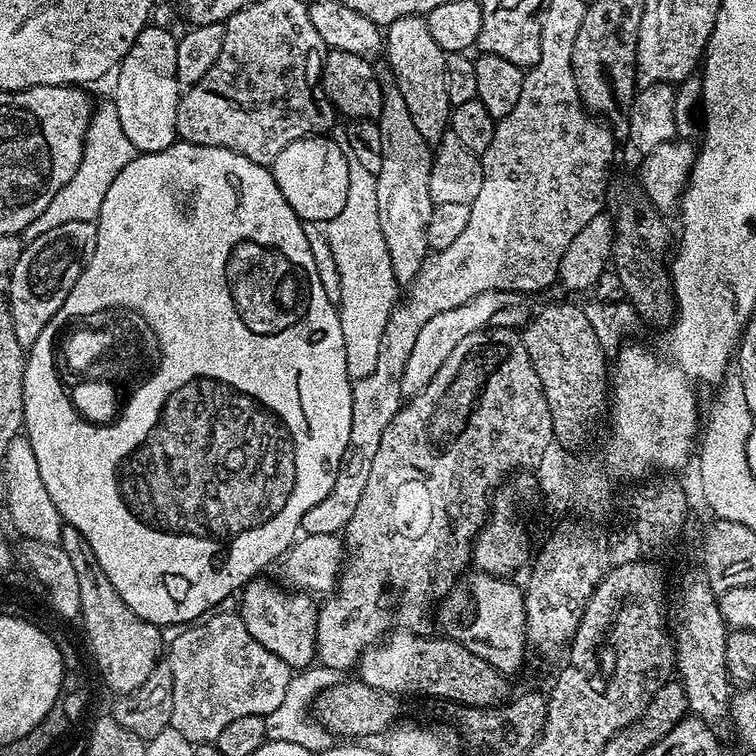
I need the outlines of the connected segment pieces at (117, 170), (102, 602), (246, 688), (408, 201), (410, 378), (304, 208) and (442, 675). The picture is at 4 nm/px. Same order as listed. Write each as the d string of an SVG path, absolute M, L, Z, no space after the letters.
M111 99L104 100L101 104L97 103L89 122L78 170L70 178L70 182L54 194L46 210L24 228L23 239L30 241L38 238L38 234L46 234L46 230L54 230L54 226L62 226L62 222L95 221L102 210L106 190L110 190L110 182L114 182L114 178L122 174L124 167L132 161L133 155L130 138L126 138L126 133L122 131L122 121L118 118L115 103Z
M65 524L59 545L66 550L78 578L79 619L84 620L84 636L88 639L88 648L96 659L96 668L105 686L115 694L138 690L138 686L150 678L154 666L161 663L166 648L166 640L160 637L161 629L138 618L138 614L134 614L134 610L122 602L118 590L110 586L110 578L106 578L98 566L94 550L90 550L90 542L86 542L86 538L82 538L74 526Z
M235 611L219 612L209 615L203 622L193 623L177 631L180 633L170 640L166 652L166 662L174 678L174 706L170 726L194 746L215 742L218 734L222 734L222 729L234 722L234 718L242 718L246 714L268 716L270 710L277 708L282 698L286 698L286 686L294 675L293 669L288 668L286 662L278 658L278 654L270 654L262 642L254 642L240 615Z
M376 68L376 80L384 91L384 108L378 123L382 138L382 166L376 173L378 182L378 226L382 226L382 238L386 238L386 250L390 250L390 266L397 285L407 286L418 274L422 262L430 254L428 247L428 223L434 207L430 198L430 170L432 153L426 138L418 134L410 110L406 110L406 98L396 85L391 68Z
M483 292L470 302L462 302L462 306L454 306L451 310L444 310L441 314L434 314L418 330L417 341L406 360L406 369L402 373L402 390L406 398L416 396L428 385L434 374L442 368L442 363L449 358L454 347L462 338L470 338L470 334L484 332L488 328L511 328L519 329L528 323L530 308L524 305L525 297L514 292Z
M317 134L290 142L290 146L286 146L270 166L274 182L278 182L278 190L282 190L282 198L290 202L305 222L333 220L342 211L342 206L346 206L346 186L350 186L349 157L339 143L336 145L328 138Z
M403 630L387 633L386 638L369 644L358 661L358 678L366 686L374 686L383 692L401 694L400 692L418 692L426 696L437 696L440 700L454 700L460 706L489 707L492 697L504 688L503 675L496 668L490 666L482 658L478 658L468 647L455 638L443 640L440 636L416 636L415 631Z

